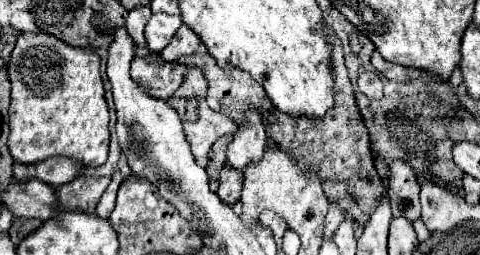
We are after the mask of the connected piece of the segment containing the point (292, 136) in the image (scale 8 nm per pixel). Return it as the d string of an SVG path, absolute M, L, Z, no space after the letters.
M326 26L326 34L330 36L330 42L334 44L334 50L332 50L332 62L334 62L332 70L334 70L334 80L336 80L334 108L320 120L294 118L294 116L274 110L270 112L270 118L266 118L266 120L272 120L272 124L266 124L266 126L270 126L270 138L298 160L298 166L302 172L312 170L320 176L324 194L328 196L330 202L338 204L342 214L350 216L358 224L366 224L366 220L370 218L370 212L374 210L374 204L382 200L386 188L374 168L368 128L364 126L364 120L356 106L354 88L350 84L348 70L344 66L342 44L328 26Z

